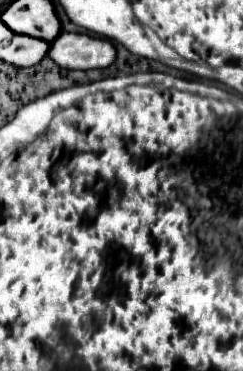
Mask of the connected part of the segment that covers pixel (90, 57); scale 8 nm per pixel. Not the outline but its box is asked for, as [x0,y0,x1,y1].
[48,33,116,69]

